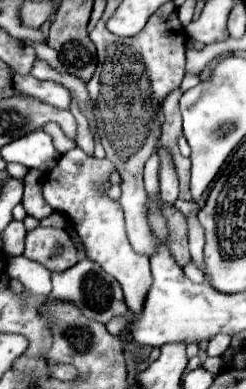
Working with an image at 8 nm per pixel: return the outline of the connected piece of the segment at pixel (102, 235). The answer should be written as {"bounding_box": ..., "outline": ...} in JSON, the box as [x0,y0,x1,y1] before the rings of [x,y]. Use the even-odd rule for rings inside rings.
{"bounding_box":[44,148,152,316],"outline":[[[74,148],[66,152],[58,164],[46,174],[44,180],[44,200],[56,210],[70,218],[70,222],[76,226],[82,244],[86,246],[86,256],[94,262],[98,262],[108,274],[112,274],[122,290],[124,290],[124,302],[130,308],[134,316],[142,314],[142,304],[146,300],[146,292],[152,284],[150,274],[150,262],[146,256],[140,256],[132,250],[126,228],[124,228],[124,214],[122,206],[116,200],[110,200],[106,194],[98,192],[98,186],[108,182],[110,174],[114,170],[114,164],[110,160],[98,160],[86,156],[80,148]]]}

